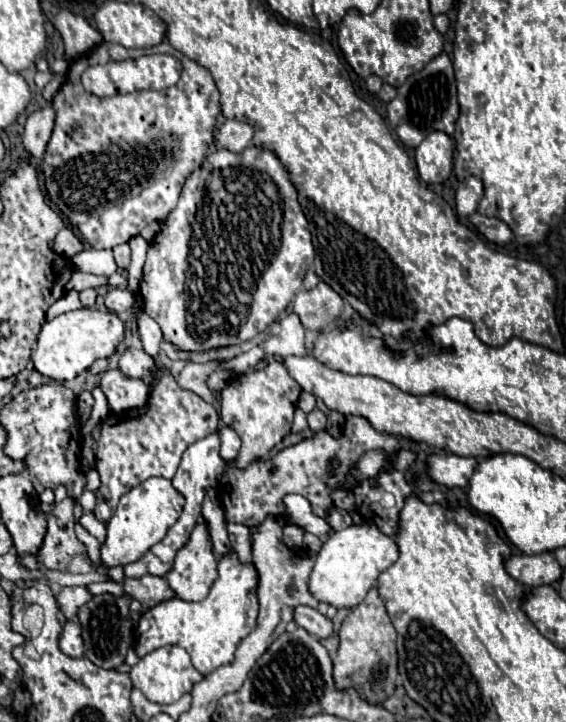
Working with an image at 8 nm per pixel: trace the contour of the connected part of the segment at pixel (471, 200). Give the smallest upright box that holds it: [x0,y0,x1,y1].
[455,176,483,218]

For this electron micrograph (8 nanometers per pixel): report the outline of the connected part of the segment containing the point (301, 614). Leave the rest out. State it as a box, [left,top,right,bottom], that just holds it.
[295,606,333,640]

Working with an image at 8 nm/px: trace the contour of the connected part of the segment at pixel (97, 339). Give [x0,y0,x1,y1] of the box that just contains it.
[31,308,123,382]

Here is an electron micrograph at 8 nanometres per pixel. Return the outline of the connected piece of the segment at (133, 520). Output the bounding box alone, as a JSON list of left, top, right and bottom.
[101,478,185,566]

